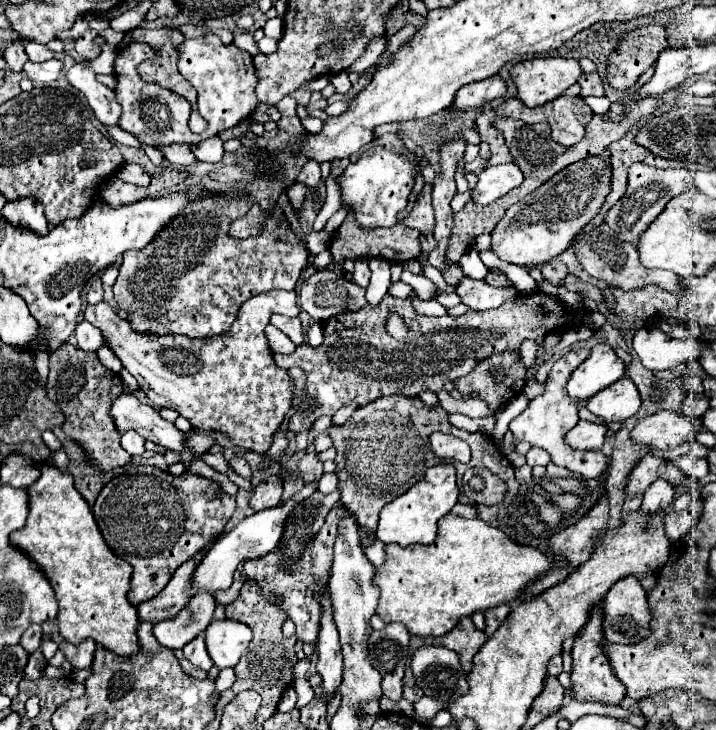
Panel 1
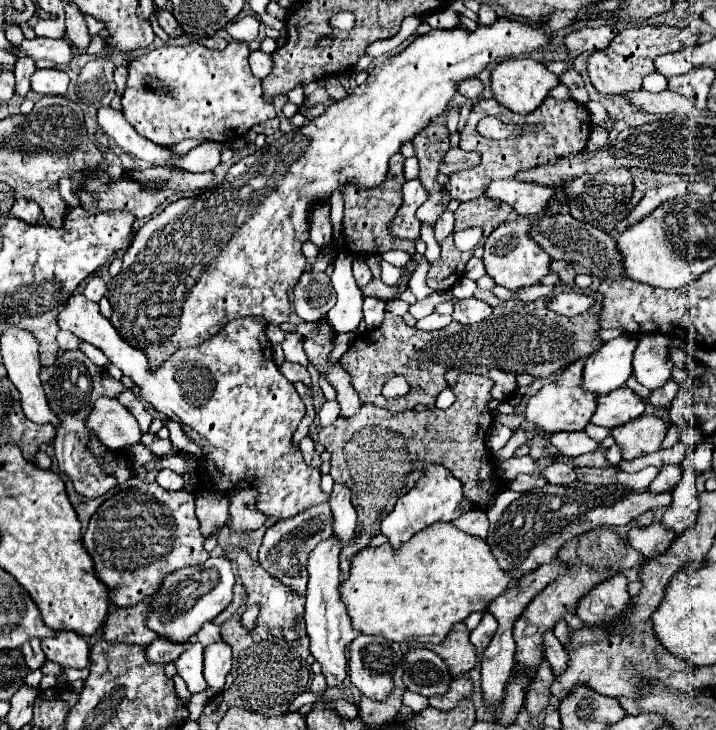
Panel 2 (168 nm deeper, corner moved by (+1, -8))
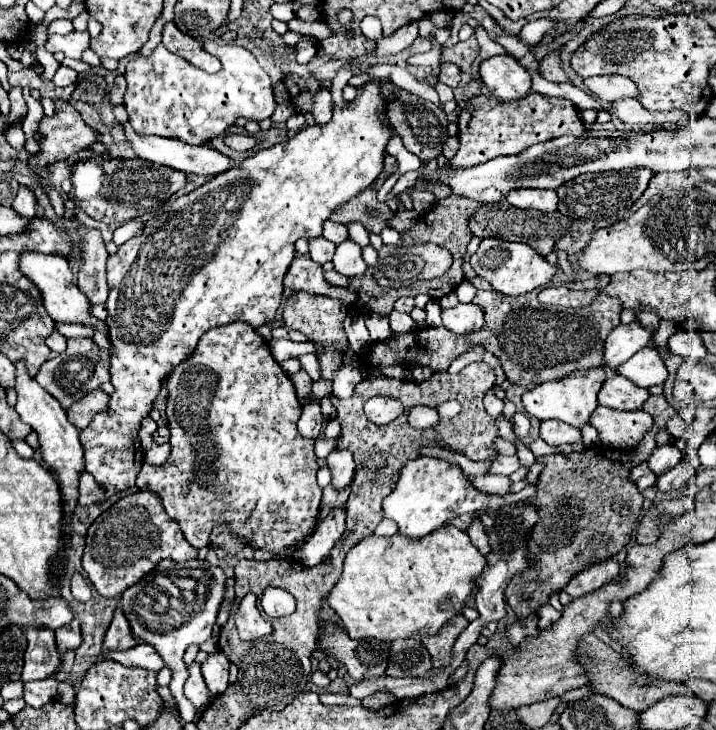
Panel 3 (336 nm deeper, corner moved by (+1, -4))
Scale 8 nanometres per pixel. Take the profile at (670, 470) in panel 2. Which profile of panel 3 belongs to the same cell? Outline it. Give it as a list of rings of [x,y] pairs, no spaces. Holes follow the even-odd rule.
[[[665,444],[665,446],[657,446],[657,448],[653,450],[653,454],[649,456],[647,464],[649,464],[649,468],[651,468],[651,472],[653,472],[655,476],[661,476],[663,472],[667,472],[667,470],[671,470],[675,464],[679,464],[679,460],[681,460],[679,448],[673,446],[673,444]]]

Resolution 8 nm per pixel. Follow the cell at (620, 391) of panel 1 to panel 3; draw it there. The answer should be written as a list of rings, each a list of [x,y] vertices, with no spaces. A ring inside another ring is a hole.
[[[621,374],[609,376],[599,392],[599,404],[613,410],[639,410],[647,398],[645,388],[635,386]]]

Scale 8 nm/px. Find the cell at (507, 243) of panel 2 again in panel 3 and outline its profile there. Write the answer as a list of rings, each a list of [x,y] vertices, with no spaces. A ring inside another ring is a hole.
[[[483,238],[479,250],[471,256],[471,266],[497,292],[509,294],[509,296],[531,292],[531,290],[547,284],[555,276],[555,272],[557,272],[555,266],[551,266],[533,248],[527,248],[527,244],[507,242],[507,240],[499,240],[499,238]]]

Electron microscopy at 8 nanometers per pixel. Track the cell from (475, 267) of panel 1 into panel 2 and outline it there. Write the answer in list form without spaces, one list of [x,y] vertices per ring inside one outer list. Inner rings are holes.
[[[465,276],[465,278],[459,280],[459,284],[455,284],[455,288],[451,288],[451,294],[455,298],[459,298],[459,300],[461,298],[471,298],[473,292],[475,292],[475,288],[477,288],[477,284]]]

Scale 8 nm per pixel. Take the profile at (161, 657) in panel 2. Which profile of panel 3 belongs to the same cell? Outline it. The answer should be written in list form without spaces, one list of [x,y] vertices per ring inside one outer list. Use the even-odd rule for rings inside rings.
[[[137,644],[123,652],[101,652],[101,656],[97,660],[105,660],[105,658],[121,662],[123,666],[141,666],[141,668],[153,670],[153,672],[159,672],[165,666],[161,656],[149,644]]]

